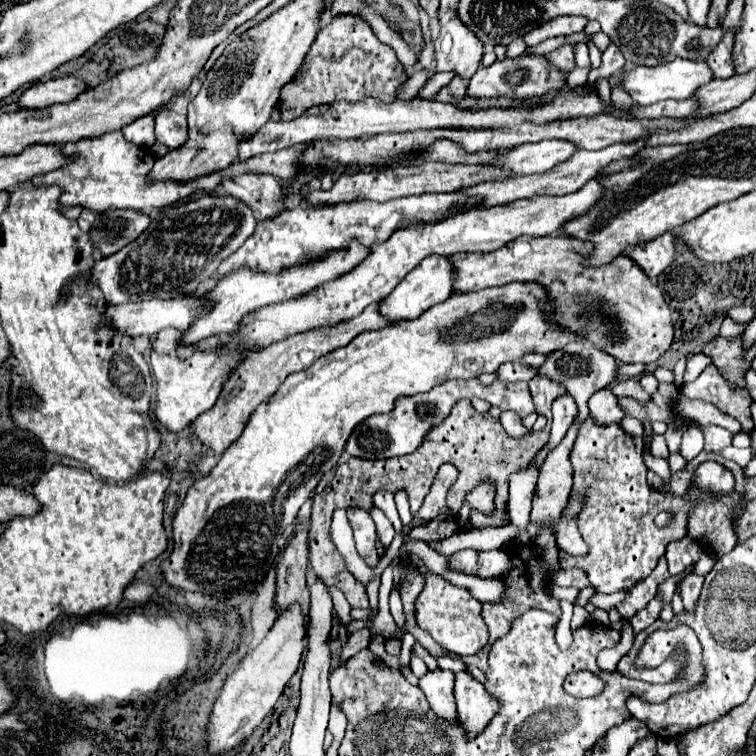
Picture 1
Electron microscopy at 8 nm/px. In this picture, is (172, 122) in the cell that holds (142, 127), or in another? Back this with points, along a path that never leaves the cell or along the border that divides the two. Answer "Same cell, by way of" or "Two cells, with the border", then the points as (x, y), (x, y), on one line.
Two cells, with the border (158, 110), (158, 114), (155, 118), (154, 127), (154, 131), (158, 141)

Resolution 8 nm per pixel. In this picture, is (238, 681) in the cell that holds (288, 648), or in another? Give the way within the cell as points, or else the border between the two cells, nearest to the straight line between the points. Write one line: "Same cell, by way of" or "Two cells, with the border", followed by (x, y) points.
Same cell, by way of (281, 657)

